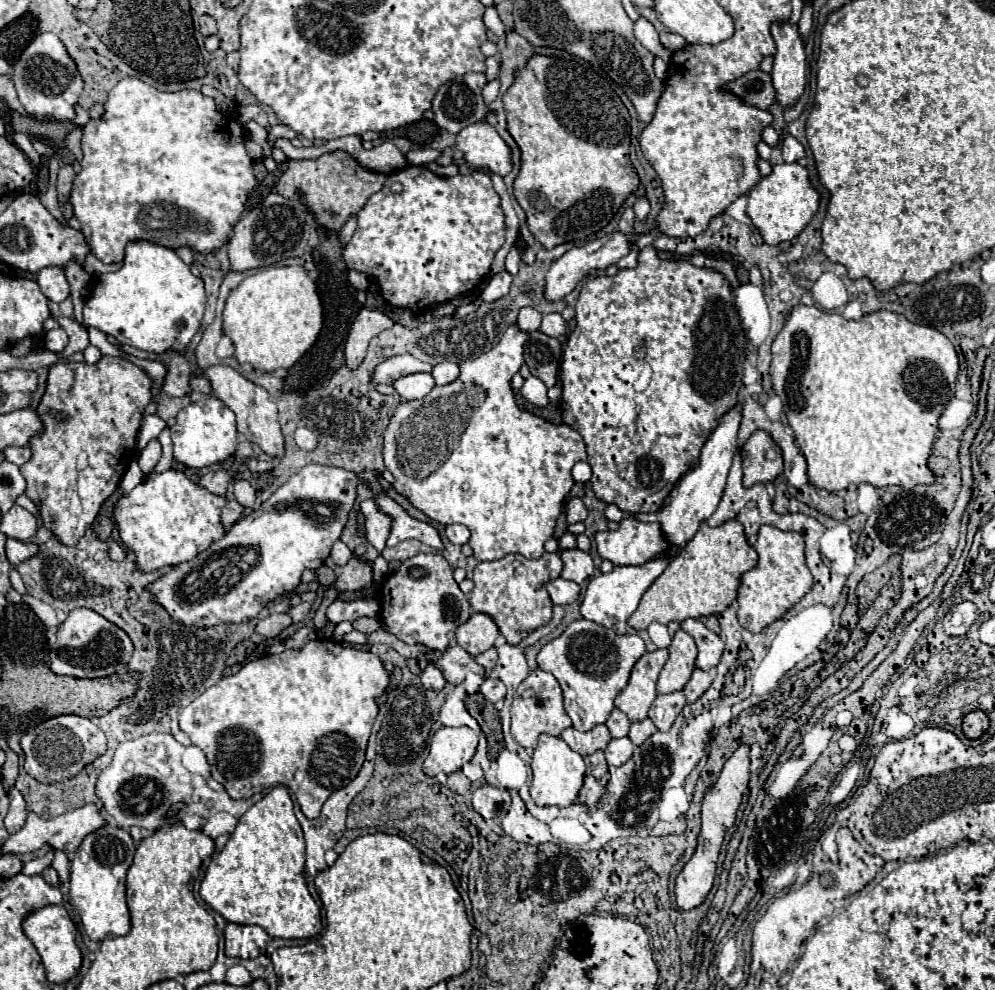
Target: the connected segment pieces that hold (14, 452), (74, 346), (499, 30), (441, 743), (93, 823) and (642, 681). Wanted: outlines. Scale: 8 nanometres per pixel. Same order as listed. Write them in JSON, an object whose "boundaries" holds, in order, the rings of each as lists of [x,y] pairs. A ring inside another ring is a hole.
{"boundaries":[[[[6,448],[4,456],[8,462],[12,462],[16,466],[24,466],[32,458],[32,452],[30,452],[30,448]]],[[[58,318],[58,324],[70,334],[68,346],[60,352],[62,358],[72,356],[74,352],[84,352],[88,348],[88,332],[82,324],[78,324],[74,318]]],[[[486,6],[484,24],[486,24],[488,30],[492,30],[492,32],[500,38],[500,40],[498,40],[498,46],[500,46],[500,50],[502,50],[502,48],[504,48],[504,40],[506,40],[506,32],[504,32],[504,24],[500,22],[500,18],[498,18],[494,6]]],[[[440,728],[430,744],[430,754],[424,760],[424,774],[428,776],[438,776],[438,774],[452,774],[460,770],[466,762],[472,760],[474,752],[478,746],[478,734],[472,732],[470,728]]],[[[88,804],[88,806],[82,806],[78,810],[72,810],[72,812],[66,812],[62,816],[56,816],[52,820],[42,820],[40,816],[36,816],[34,812],[28,812],[28,822],[24,824],[22,830],[18,830],[16,834],[12,834],[4,844],[2,844],[2,854],[26,854],[26,852],[34,852],[34,850],[40,850],[44,844],[48,844],[50,848],[54,850],[62,850],[66,854],[72,854],[76,852],[76,848],[82,844],[82,840],[98,830],[100,826],[104,826],[104,820],[100,816],[100,810],[96,804]]],[[[656,650],[656,652],[646,652],[632,668],[630,680],[626,688],[616,696],[616,706],[632,720],[644,720],[648,714],[650,704],[656,698],[656,680],[660,670],[664,668],[668,660],[666,650]]]]}

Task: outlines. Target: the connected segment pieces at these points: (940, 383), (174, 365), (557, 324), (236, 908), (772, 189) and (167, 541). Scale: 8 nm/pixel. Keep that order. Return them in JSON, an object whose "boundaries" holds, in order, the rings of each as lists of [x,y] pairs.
{"boundaries":[[[[798,304],[792,308],[788,314],[782,330],[778,332],[776,340],[772,342],[772,364],[770,364],[770,378],[772,378],[772,390],[780,396],[784,404],[784,414],[788,418],[790,428],[794,430],[796,446],[802,450],[808,462],[808,478],[816,488],[834,492],[834,490],[844,490],[848,484],[860,484],[868,482],[872,486],[904,486],[912,488],[916,484],[932,484],[934,476],[930,468],[926,466],[926,460],[930,456],[930,448],[934,444],[934,434],[938,430],[938,418],[942,410],[946,408],[950,396],[954,396],[954,382],[958,374],[958,354],[954,344],[938,330],[922,324],[912,324],[906,320],[906,316],[888,312],[888,310],[878,310],[872,314],[862,316],[860,320],[844,320],[836,312],[822,312],[816,306],[804,306]]],[[[124,346],[124,352],[130,352],[132,356],[140,356],[140,358],[150,358],[150,360],[158,360],[168,368],[166,374],[166,382],[164,382],[164,392],[168,392],[168,396],[172,398],[180,398],[180,396],[190,396],[192,388],[190,388],[190,380],[192,380],[192,366],[186,362],[184,356],[176,354],[176,352],[164,352],[160,356],[152,356],[150,352],[140,352],[136,348],[128,348]]],[[[546,314],[542,318],[542,326],[540,330],[546,334],[546,336],[552,336],[552,338],[562,338],[566,334],[566,322],[560,314]]],[[[284,786],[272,788],[262,800],[258,800],[240,820],[224,850],[210,862],[200,886],[202,900],[226,922],[256,924],[264,928],[272,938],[314,938],[322,932],[320,910],[310,896],[304,880],[304,834],[300,822],[294,816],[294,804]]],[[[778,164],[772,168],[770,176],[762,178],[756,188],[748,192],[748,208],[746,214],[750,216],[756,230],[762,234],[762,240],[770,246],[778,246],[780,242],[794,240],[804,226],[812,220],[818,210],[818,192],[810,186],[808,170],[800,164]]],[[[178,470],[164,474],[150,472],[142,484],[122,496],[114,508],[114,520],[120,528],[120,540],[134,552],[136,564],[142,572],[152,572],[162,566],[176,566],[196,558],[214,540],[224,536],[220,524],[220,510],[226,500],[212,496],[188,480]]]]}

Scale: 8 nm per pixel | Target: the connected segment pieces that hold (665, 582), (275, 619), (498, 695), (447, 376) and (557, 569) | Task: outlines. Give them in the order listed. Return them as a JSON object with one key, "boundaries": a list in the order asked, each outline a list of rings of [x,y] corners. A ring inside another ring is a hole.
{"boundaries":[[[[728,520],[716,528],[702,522],[696,536],[672,558],[668,568],[644,592],[636,612],[628,618],[628,624],[634,630],[646,630],[652,622],[668,624],[672,620],[682,622],[686,618],[720,614],[734,602],[740,576],[754,568],[756,560],[758,554],[746,542],[744,528],[738,520]]],[[[274,614],[274,616],[268,616],[266,620],[260,620],[258,626],[256,626],[256,630],[260,632],[260,635],[272,639],[274,636],[278,636],[284,628],[288,628],[290,624],[292,622],[290,622],[290,618],[286,614],[282,614],[282,616]]],[[[490,676],[490,678],[484,678],[484,682],[482,682],[482,686],[480,686],[480,692],[484,694],[484,698],[488,700],[488,702],[498,702],[498,700],[502,700],[504,696],[506,696],[506,686],[502,684],[502,680],[500,678],[496,678],[496,676]]],[[[440,362],[432,368],[432,376],[436,380],[436,384],[450,384],[452,380],[456,380],[460,374],[458,364],[454,362]]],[[[544,552],[536,560],[528,560],[520,554],[508,554],[500,560],[480,562],[474,568],[474,590],[470,604],[474,612],[484,612],[494,618],[500,632],[508,644],[518,644],[528,632],[548,624],[552,618],[552,600],[546,592],[546,584],[552,578],[558,578],[562,572],[562,560],[558,554]]]]}

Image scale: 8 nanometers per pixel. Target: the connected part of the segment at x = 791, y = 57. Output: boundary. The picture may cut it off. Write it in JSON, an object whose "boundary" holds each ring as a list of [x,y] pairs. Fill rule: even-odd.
{"boundary":[[[784,20],[770,26],[778,52],[774,54],[772,82],[778,94],[778,102],[792,106],[804,92],[806,84],[806,54],[798,32],[798,26]]]}

